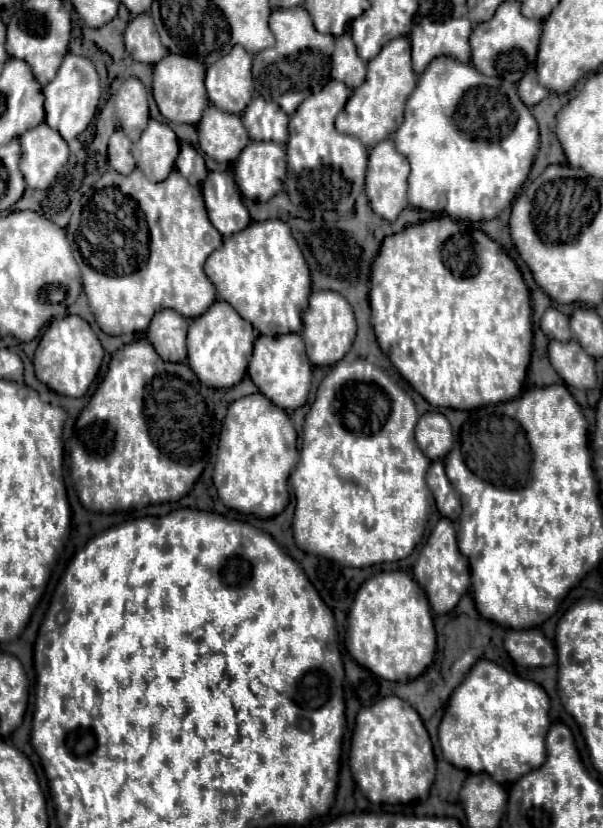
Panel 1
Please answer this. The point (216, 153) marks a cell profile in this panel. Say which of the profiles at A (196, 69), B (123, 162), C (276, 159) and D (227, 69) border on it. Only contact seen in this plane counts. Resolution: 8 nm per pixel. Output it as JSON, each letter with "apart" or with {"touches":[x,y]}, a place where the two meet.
{"A":{"touches":[202,114]},"B":"apart","C":{"touches":[240,152]},"D":{"touches":[224,110]}}

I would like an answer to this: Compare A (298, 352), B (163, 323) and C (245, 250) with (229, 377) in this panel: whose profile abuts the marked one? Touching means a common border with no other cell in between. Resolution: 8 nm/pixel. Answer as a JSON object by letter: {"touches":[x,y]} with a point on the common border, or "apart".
{"A":{"touches":[252,354]},"B":{"touches":[185,341]},"C":{"touches":[238,313]}}

